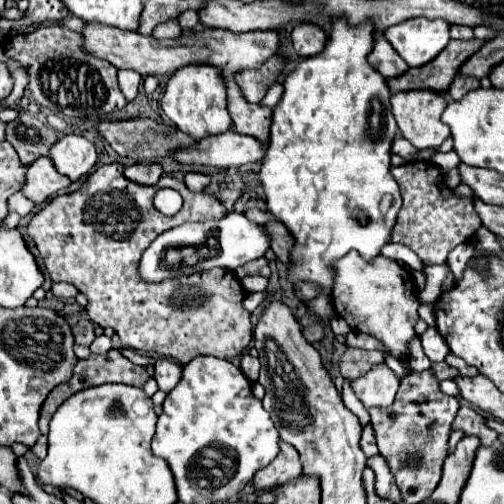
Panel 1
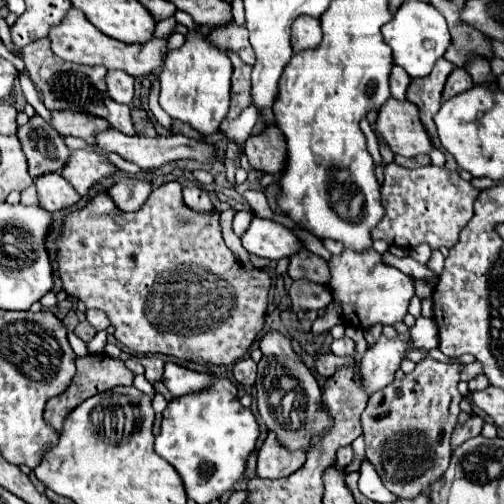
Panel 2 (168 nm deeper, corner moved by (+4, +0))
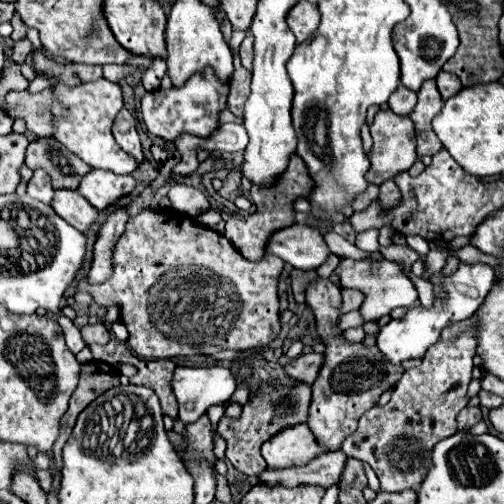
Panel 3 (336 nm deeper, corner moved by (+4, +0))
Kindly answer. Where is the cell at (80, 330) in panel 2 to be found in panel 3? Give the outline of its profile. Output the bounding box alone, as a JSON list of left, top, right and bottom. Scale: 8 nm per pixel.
[80,323,112,345]

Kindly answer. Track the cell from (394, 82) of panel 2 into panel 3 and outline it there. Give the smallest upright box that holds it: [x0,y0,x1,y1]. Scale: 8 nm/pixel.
[388,85,416,117]

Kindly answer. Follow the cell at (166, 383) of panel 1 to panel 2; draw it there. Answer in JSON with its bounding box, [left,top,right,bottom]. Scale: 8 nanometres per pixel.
[162,361,212,397]

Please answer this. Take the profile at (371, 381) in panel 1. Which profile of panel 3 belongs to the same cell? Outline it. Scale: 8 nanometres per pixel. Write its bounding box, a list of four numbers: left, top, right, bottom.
[378,263,496,365]

